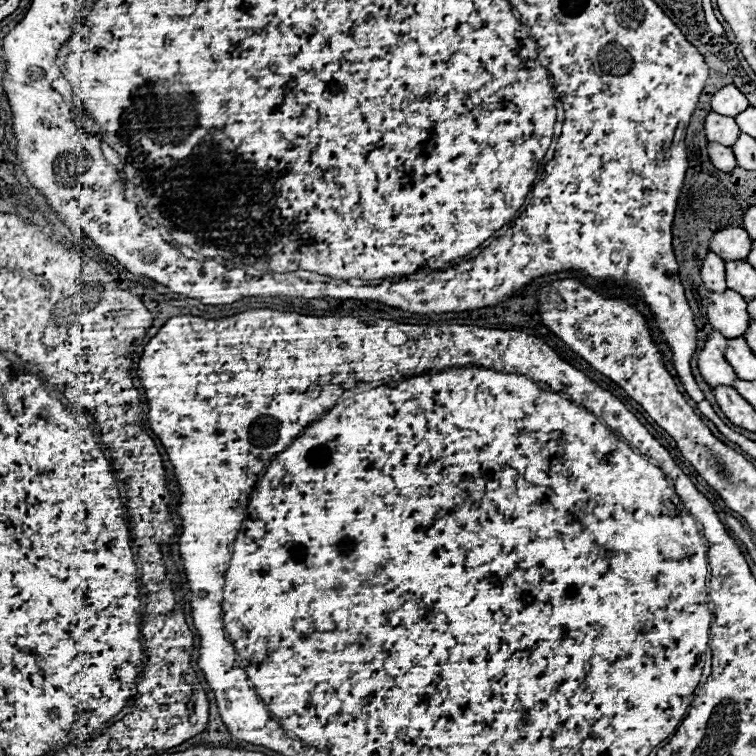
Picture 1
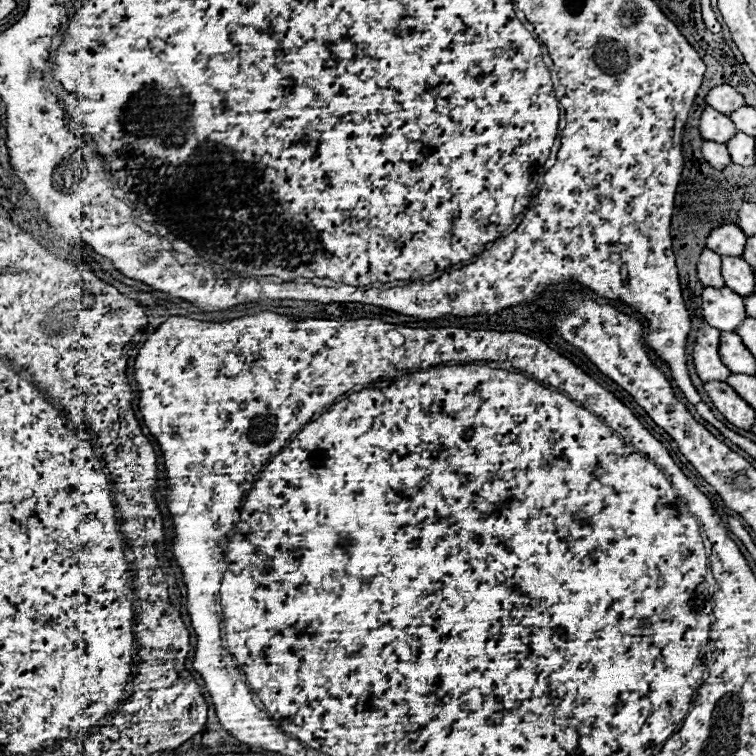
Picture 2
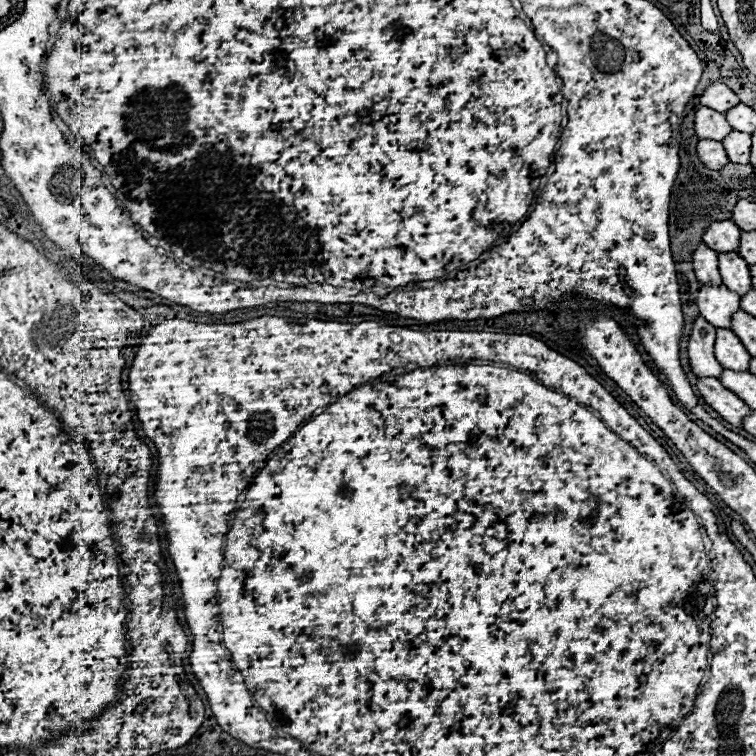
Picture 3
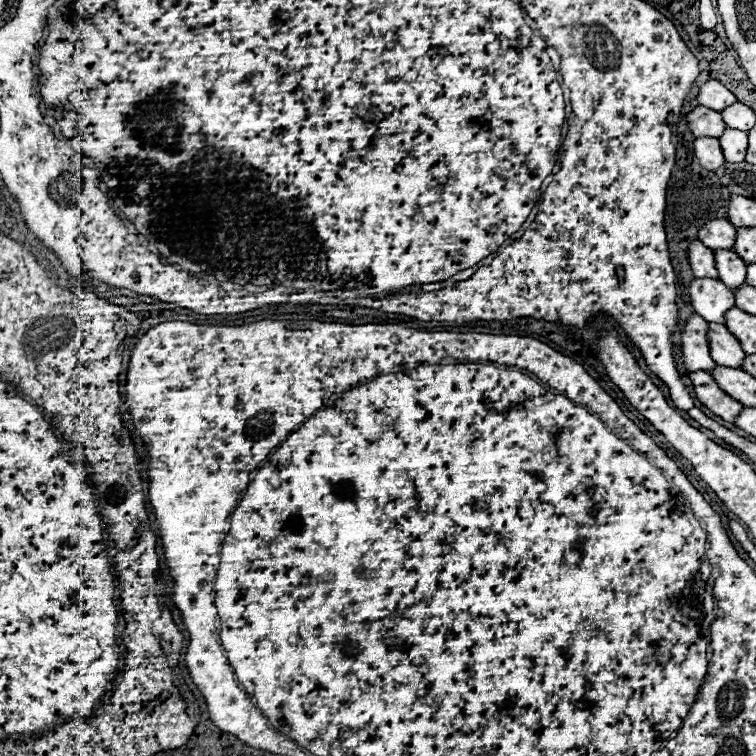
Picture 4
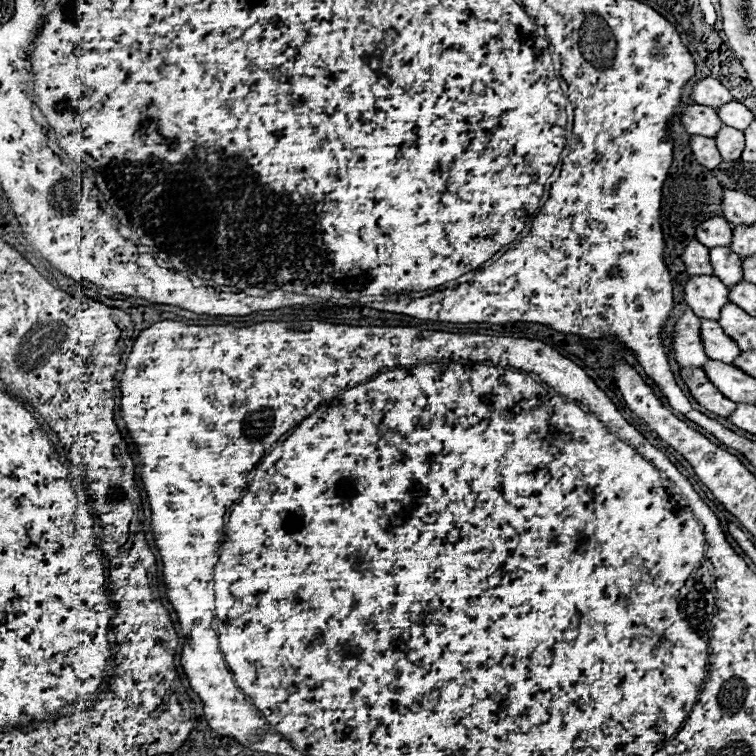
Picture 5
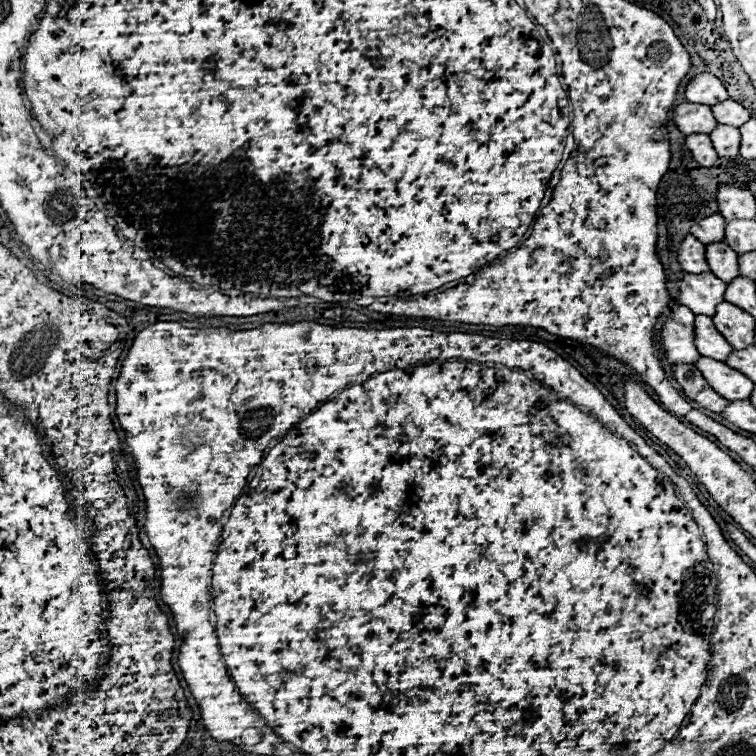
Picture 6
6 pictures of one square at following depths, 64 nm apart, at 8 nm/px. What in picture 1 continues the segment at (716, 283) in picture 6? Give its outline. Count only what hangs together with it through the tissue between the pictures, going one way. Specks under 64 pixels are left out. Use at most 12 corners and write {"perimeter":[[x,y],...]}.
{"perimeter":[[710,292],[708,320],[726,338],[740,338],[750,316],[734,292]]}

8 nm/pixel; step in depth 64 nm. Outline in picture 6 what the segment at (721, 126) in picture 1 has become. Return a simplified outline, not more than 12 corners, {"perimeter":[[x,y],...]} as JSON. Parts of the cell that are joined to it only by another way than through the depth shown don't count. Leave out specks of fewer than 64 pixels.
{"perimeter":[[684,102],[674,110],[682,134],[710,134],[718,126],[704,104]]}

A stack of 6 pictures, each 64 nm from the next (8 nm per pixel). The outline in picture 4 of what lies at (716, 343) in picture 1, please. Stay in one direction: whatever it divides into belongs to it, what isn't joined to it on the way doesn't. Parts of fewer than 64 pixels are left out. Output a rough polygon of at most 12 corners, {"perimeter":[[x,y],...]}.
{"perimeter":[[692,314],[682,332],[690,372],[712,372],[708,322]]}

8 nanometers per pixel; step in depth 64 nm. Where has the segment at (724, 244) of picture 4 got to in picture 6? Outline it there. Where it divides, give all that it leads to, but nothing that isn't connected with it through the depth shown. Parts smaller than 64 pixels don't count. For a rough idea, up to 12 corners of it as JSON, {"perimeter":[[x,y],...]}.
{"perimeter":[[720,214],[698,220],[690,228],[704,244],[724,242],[726,220]]}

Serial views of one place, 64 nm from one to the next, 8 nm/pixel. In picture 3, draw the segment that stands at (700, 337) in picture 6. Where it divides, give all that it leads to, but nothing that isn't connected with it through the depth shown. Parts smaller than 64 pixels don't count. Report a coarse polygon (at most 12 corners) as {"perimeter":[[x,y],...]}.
{"perimeter":[[716,330],[714,354],[736,372],[750,370],[750,354],[732,330]]}

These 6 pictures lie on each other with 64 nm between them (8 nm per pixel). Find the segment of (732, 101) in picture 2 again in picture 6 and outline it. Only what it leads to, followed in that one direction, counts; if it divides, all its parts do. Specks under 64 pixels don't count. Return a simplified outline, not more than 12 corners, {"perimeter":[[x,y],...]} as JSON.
{"perimeter":[[698,74],[686,86],[686,100],[714,106],[728,98],[712,74]]}

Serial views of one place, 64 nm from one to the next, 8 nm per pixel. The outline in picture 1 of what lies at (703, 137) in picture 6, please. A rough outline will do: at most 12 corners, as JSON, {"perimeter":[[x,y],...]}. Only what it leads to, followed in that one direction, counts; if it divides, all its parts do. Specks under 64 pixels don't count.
{"perimeter":[[708,144],[712,164],[722,172],[738,166],[732,148]]}

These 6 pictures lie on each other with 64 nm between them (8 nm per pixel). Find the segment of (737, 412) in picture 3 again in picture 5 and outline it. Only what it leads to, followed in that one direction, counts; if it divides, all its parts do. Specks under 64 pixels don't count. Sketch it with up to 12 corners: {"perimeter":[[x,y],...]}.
{"perimeter":[[682,368],[680,378],[690,394],[722,418],[730,418],[736,402],[708,382],[702,368]]}

